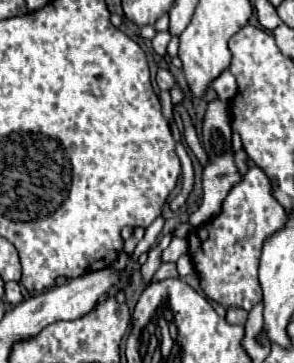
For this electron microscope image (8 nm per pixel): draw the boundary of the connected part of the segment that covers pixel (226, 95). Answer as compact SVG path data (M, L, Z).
M225 70L225 72L213 82L213 88L215 88L215 92L219 94L219 100L221 100L221 102L231 102L233 96L235 96L235 92L237 92L235 76L233 76L229 70Z

